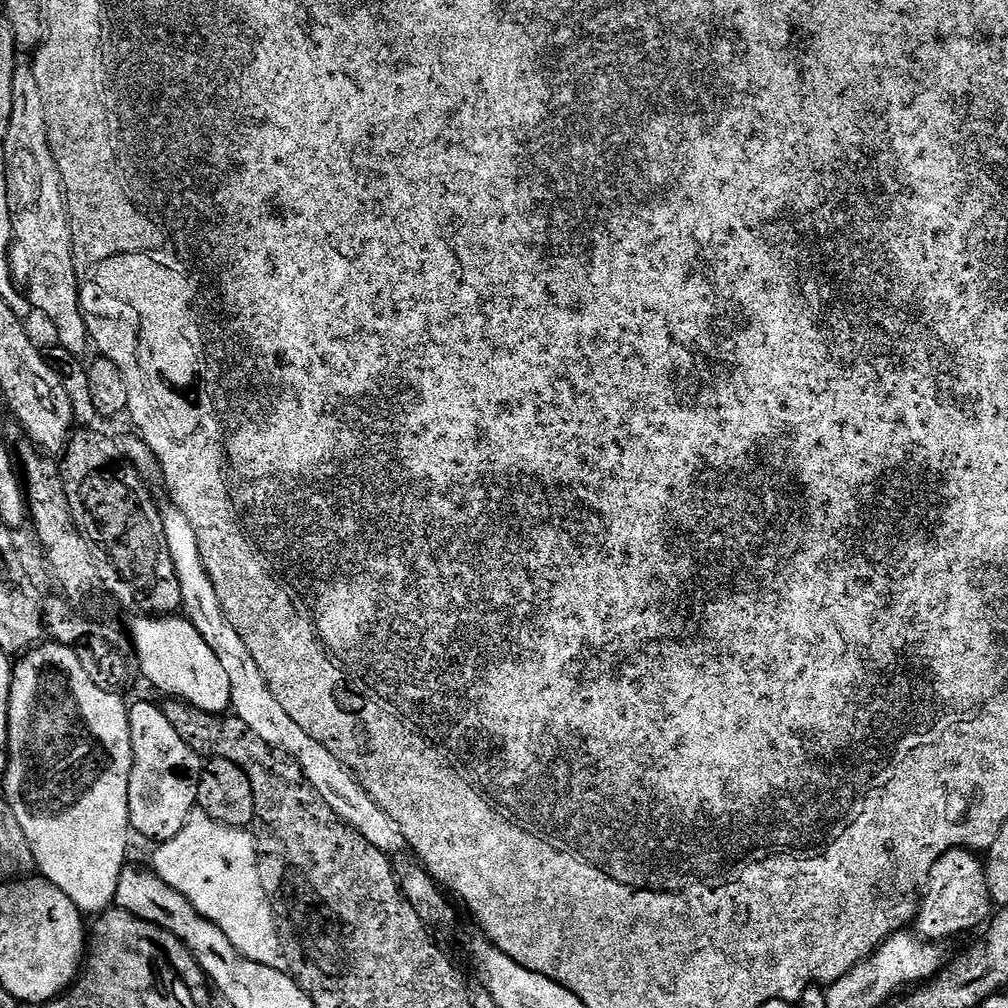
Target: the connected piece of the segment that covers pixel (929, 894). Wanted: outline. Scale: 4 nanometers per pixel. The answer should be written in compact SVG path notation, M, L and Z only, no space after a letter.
M952 848L938 858L931 867L914 921L915 931L921 939L944 942L944 939L968 932L981 923L982 926L991 917L994 905L984 869L983 861L969 849Z

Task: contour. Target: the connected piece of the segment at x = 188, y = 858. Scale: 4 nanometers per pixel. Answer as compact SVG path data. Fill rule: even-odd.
M193 810L188 820L174 834L174 838L155 845L156 853L152 856L151 871L166 882L178 894L182 894L194 906L198 916L204 916L214 926L226 934L232 945L237 948L247 960L258 964L279 965L282 960L280 951L280 935L276 933L276 926L272 914L272 904L264 895L264 888L260 885L258 874L258 857L256 855L256 838L251 831L242 828L228 828L205 812Z

